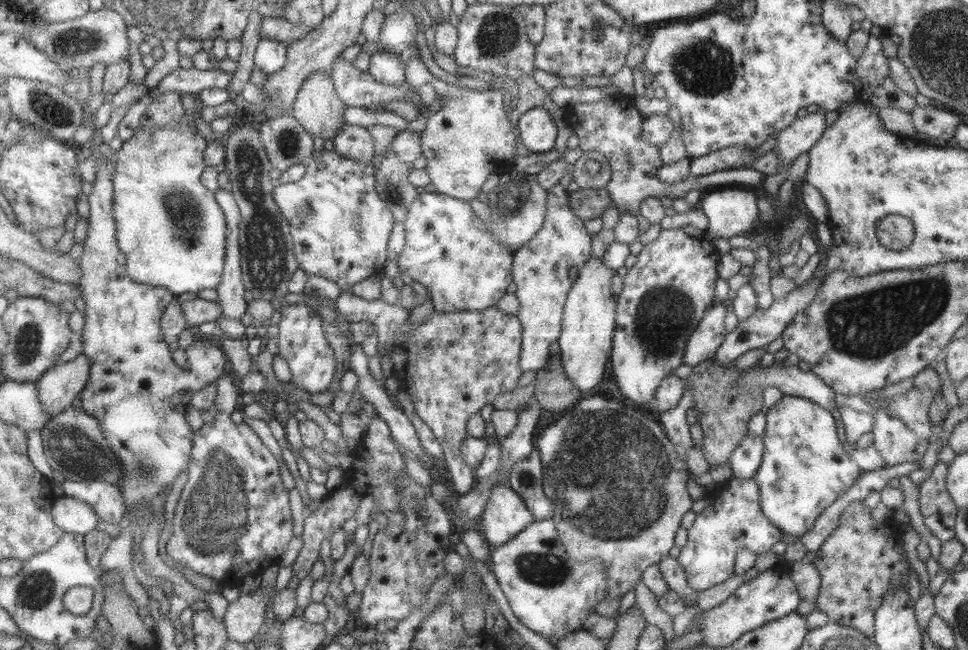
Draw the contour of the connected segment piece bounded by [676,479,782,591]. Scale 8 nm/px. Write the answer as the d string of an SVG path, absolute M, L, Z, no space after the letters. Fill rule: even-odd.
M729 479L711 491L705 500L709 500L709 506L695 514L691 526L681 534L676 558L684 570L687 584L696 591L721 584L733 575L738 548L746 548L755 555L765 554L781 540L782 534L761 512L755 479Z

